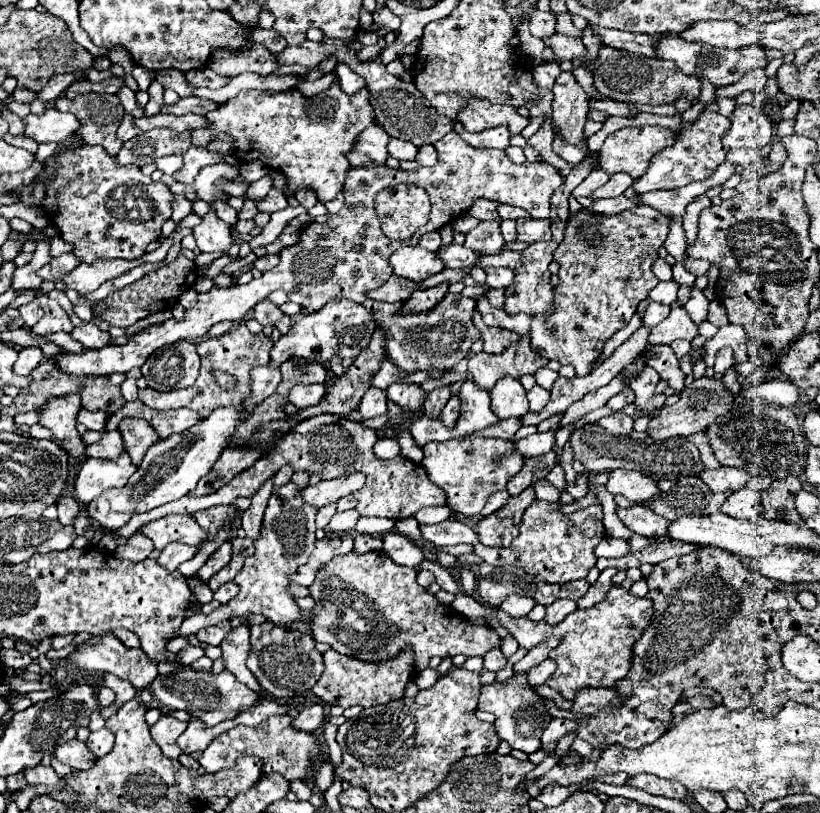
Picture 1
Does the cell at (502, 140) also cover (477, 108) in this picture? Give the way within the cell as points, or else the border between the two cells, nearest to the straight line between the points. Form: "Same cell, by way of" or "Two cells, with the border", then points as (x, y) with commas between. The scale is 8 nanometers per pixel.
Two cells, with the border (456, 120), (458, 120), (464, 126), (464, 129), (466, 129), (466, 131), (471, 132), (484, 132), (486, 129), (505, 125), (509, 127), (511, 135)

